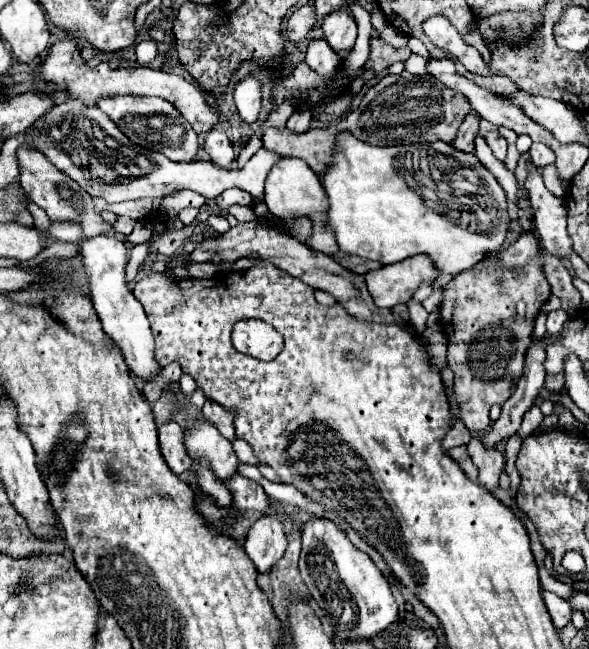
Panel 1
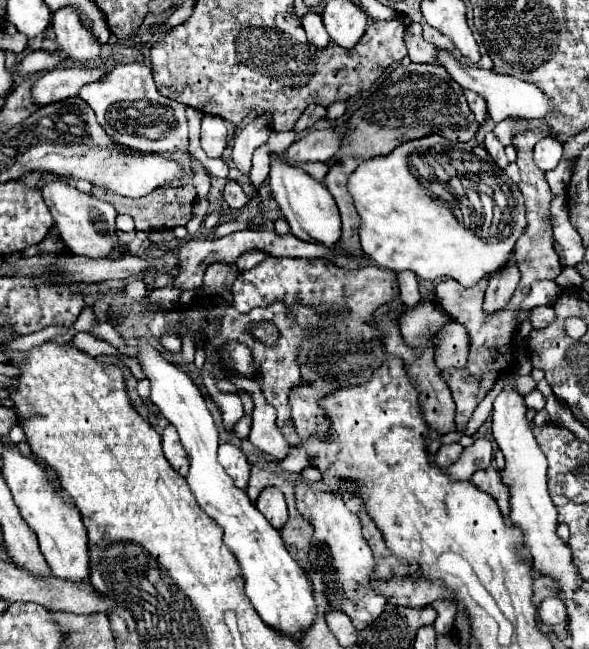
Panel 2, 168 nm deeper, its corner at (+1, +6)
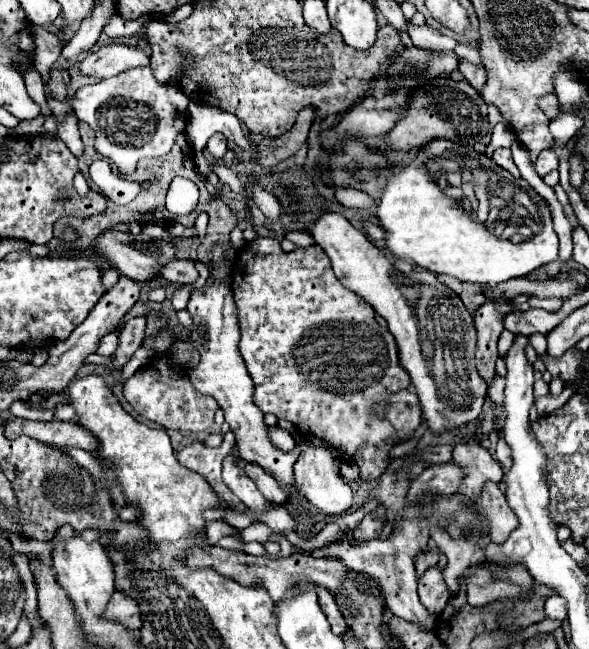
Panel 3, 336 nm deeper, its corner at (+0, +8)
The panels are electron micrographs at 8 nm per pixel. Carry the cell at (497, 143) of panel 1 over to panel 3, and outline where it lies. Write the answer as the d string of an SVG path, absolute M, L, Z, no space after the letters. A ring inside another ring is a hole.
M498 148L498 150L494 152L492 160L494 160L500 168L508 170L512 176L520 176L520 172L518 172L518 168L516 168L516 164L514 164L512 156L510 156L510 148Z

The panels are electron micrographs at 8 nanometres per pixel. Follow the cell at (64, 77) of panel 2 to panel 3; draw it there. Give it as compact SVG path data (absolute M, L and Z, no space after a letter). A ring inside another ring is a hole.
M112 42L110 46L102 46L86 56L86 60L80 62L80 72L92 78L112 78L120 72L126 72L130 68L148 66L150 56L136 46L128 46L122 42Z

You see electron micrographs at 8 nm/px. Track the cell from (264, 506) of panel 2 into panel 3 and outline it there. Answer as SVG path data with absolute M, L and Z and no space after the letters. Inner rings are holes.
M240 458L240 466L244 468L244 472L248 472L248 478L252 478L258 486L258 490L268 496L268 500L274 500L276 504L286 504L286 496L282 492L282 488L276 484L274 476L270 472L266 472L264 468L260 468L258 464L246 462L244 458Z

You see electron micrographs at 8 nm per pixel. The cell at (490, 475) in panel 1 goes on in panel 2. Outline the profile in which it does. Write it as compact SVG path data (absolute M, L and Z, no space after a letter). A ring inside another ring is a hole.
M489 466L489 468L485 468L485 470L477 470L477 472L471 476L471 482L473 482L477 488L481 488L483 492L491 494L491 496L497 500L501 512L503 512L505 516L509 516L509 486L501 480L501 472L499 472L497 468Z

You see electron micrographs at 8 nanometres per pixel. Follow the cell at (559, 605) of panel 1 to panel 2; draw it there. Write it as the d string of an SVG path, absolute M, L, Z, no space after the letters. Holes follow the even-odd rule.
M545 598L539 606L539 618L543 624L549 624L549 626L559 624L567 618L567 608L559 598Z

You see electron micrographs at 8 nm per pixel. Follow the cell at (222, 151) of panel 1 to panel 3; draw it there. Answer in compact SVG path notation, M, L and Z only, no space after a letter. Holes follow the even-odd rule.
M214 134L210 140L208 140L208 152L216 158L216 160L220 160L220 158L224 158L224 154L226 154L226 136L224 134Z

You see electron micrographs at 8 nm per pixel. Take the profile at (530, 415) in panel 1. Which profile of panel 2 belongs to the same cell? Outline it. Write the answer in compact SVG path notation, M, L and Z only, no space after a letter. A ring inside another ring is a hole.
M533 390L531 394L525 396L525 406L527 406L529 410L543 410L543 408L545 408L545 398L543 398L543 394L541 394L539 390Z

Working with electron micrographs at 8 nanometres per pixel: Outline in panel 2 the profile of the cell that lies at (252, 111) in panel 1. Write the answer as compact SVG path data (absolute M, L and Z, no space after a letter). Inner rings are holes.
M257 116L253 118L237 136L235 136L235 144L233 144L233 162L241 172L249 172L251 168L251 156L253 150L259 148L261 144L267 142L271 134L269 128L269 118L267 116Z

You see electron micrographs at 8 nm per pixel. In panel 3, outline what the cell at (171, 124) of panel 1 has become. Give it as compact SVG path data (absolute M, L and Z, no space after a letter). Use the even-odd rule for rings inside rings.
M132 68L98 84L82 86L70 102L78 120L96 132L94 148L112 160L122 174L132 174L140 158L164 156L172 148L176 134L184 132L188 104L190 98L182 88L158 84L150 68Z

